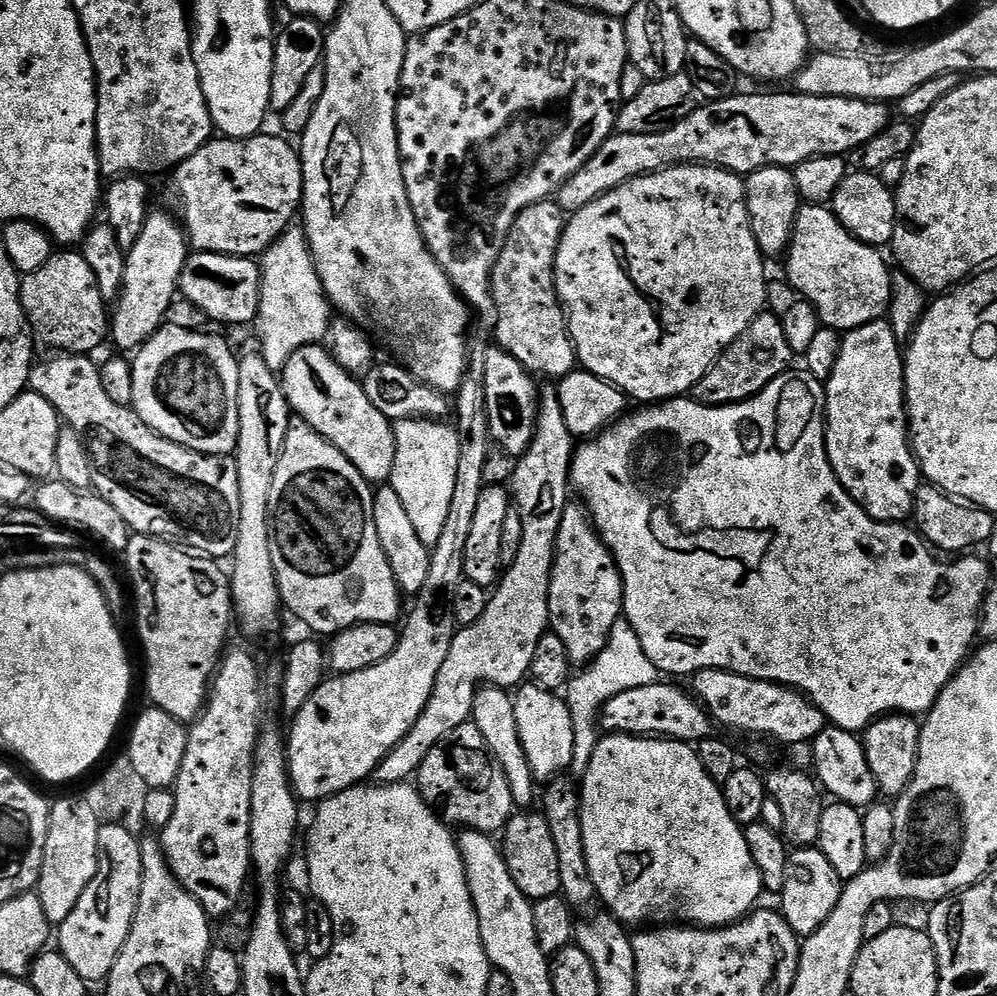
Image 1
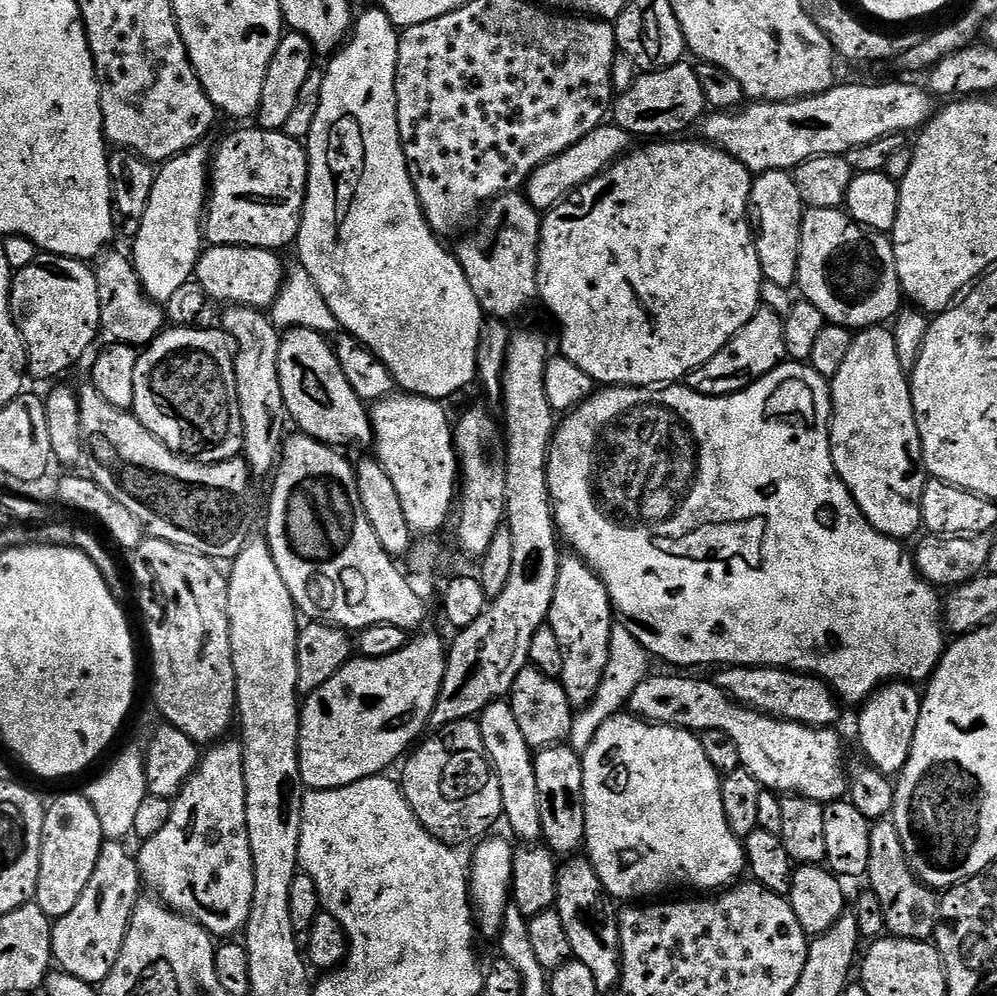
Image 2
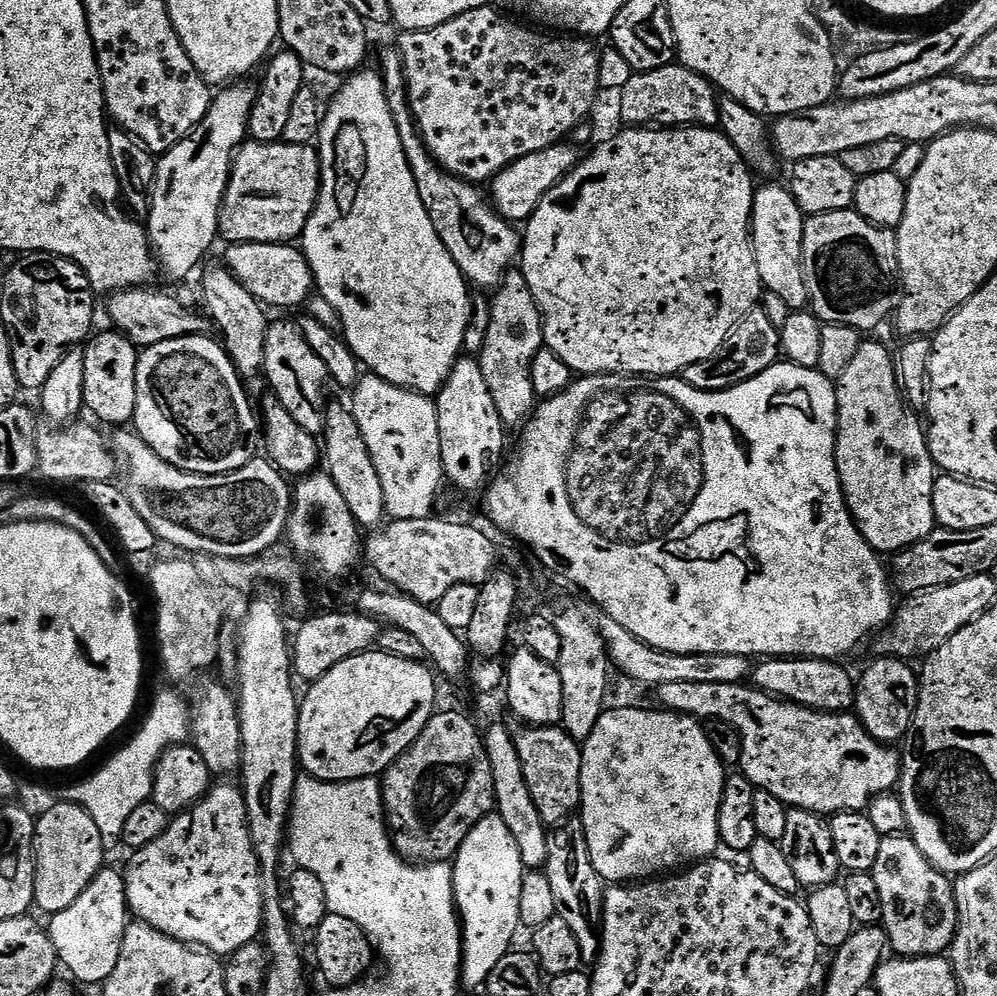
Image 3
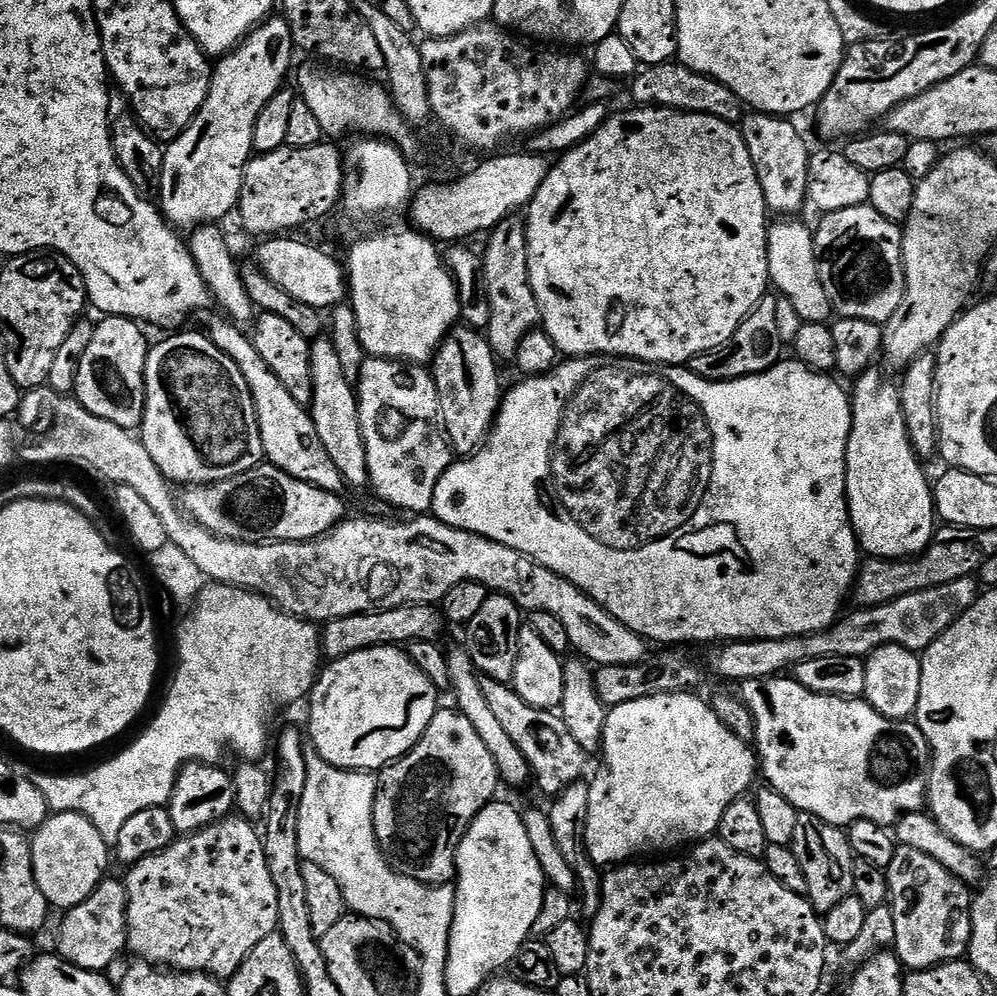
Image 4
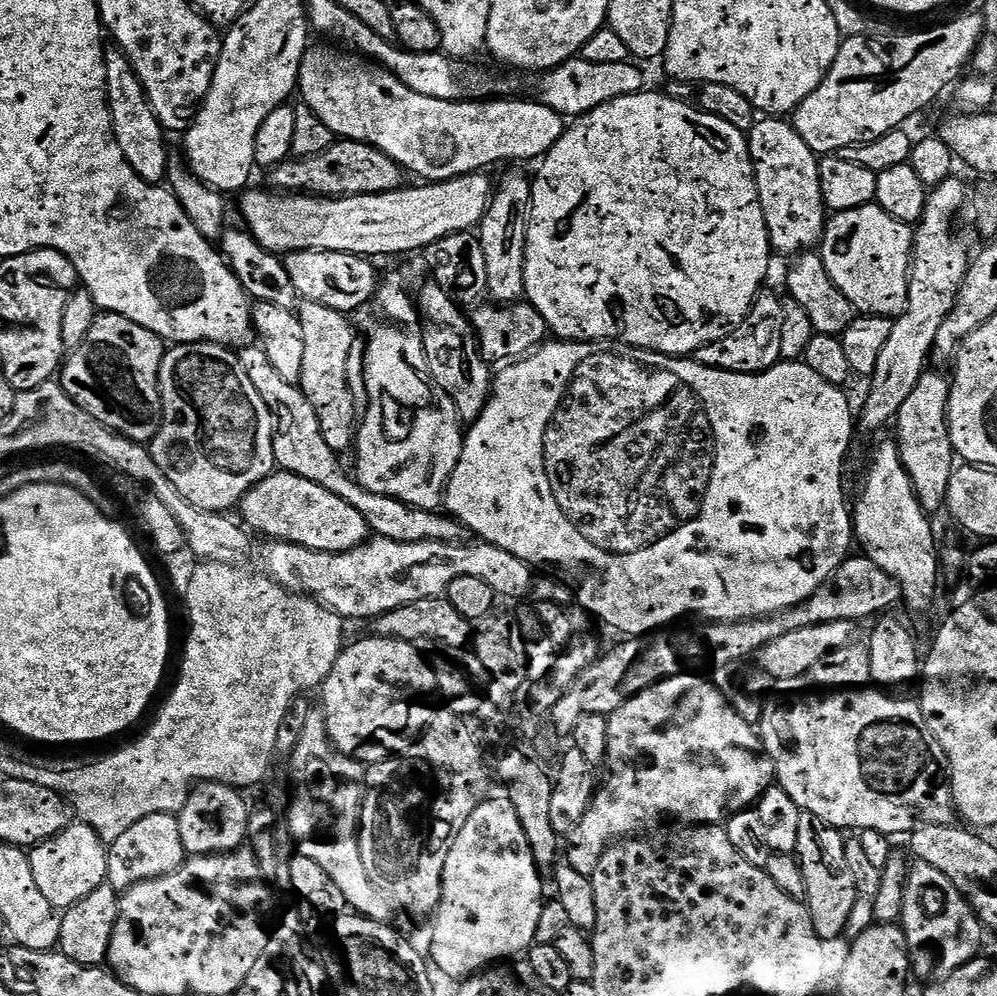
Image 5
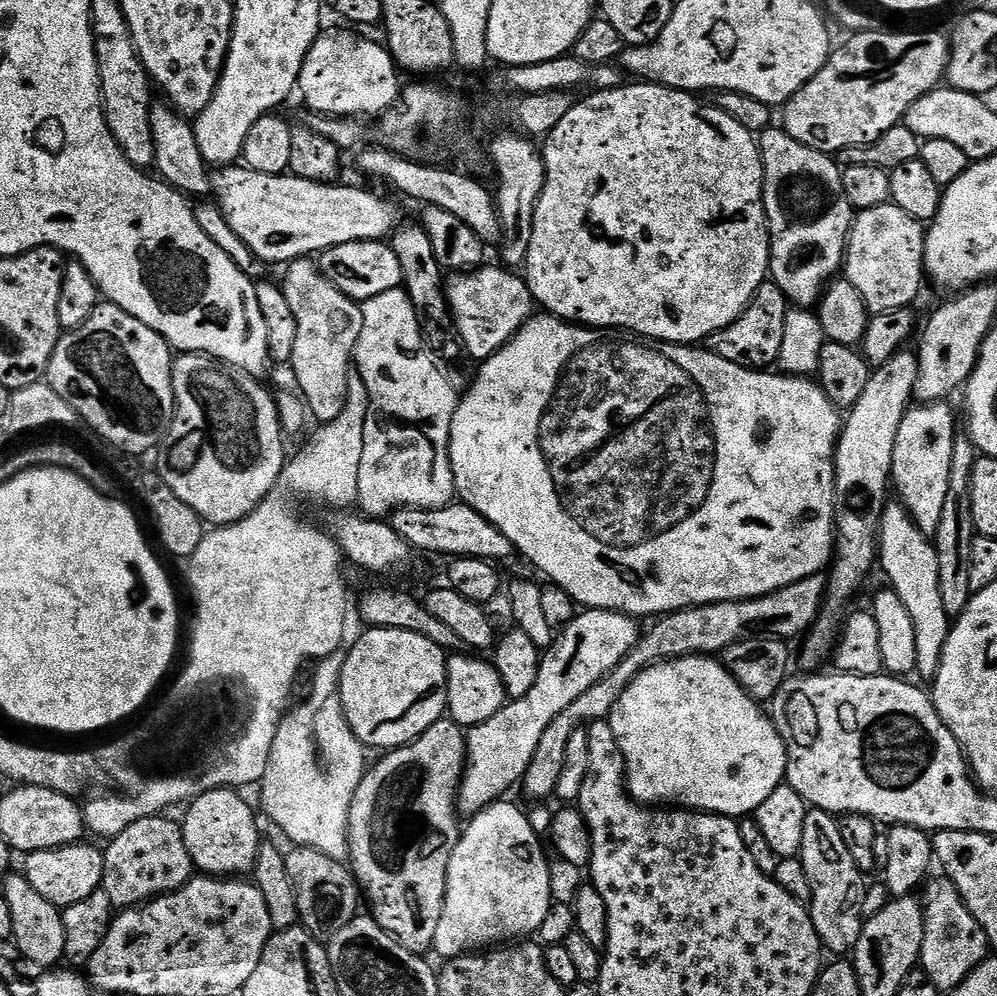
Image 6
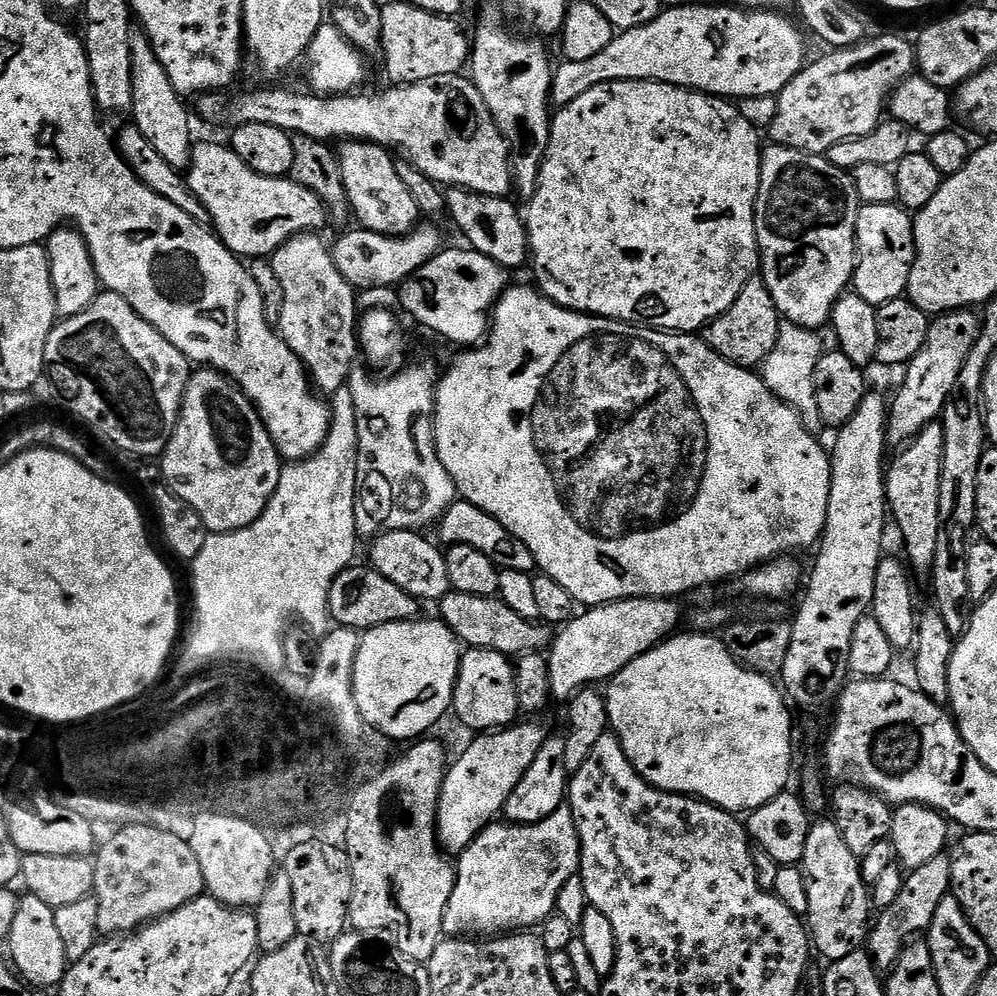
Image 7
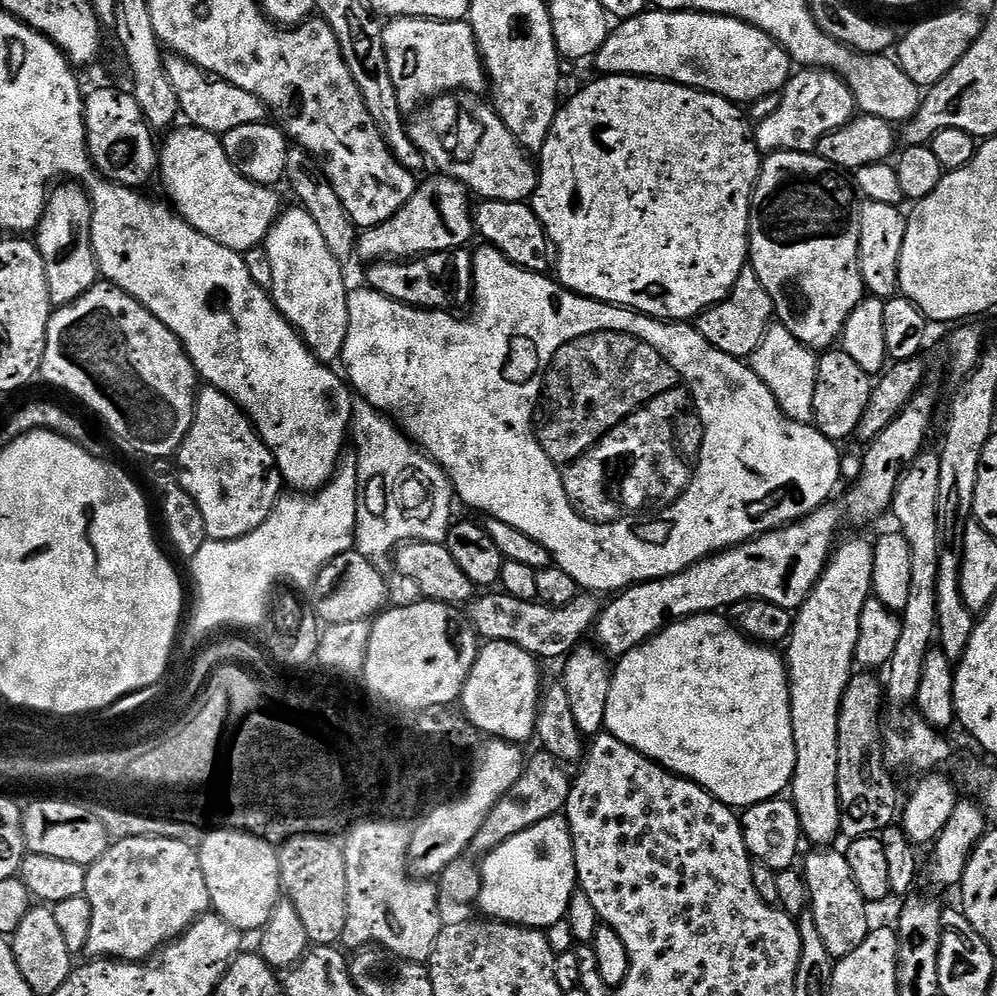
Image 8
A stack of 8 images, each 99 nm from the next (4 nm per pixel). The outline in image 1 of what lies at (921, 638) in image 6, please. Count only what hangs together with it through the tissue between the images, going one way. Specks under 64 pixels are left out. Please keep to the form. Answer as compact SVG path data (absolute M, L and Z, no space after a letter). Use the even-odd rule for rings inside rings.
M887 319L855 328L841 339L838 362L826 381L824 444L840 485L852 495L854 502L863 506L867 516L881 522L904 522L912 516L916 491L922 487L922 473L910 443L902 344Z

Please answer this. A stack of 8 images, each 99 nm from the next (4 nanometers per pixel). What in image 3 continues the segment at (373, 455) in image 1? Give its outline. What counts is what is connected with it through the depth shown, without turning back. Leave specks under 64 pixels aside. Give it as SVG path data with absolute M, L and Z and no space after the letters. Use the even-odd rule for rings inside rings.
M276 319L269 325L264 351L264 376L267 377L277 401L290 411L291 417L312 435L325 431L327 425L326 388L330 385L328 367L314 352L293 321Z

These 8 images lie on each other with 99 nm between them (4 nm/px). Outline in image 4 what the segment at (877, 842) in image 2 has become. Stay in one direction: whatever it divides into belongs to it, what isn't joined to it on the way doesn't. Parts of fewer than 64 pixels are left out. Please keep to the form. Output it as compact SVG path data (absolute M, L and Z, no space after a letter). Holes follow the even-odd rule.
M897 847L894 858L890 858L888 873L888 899L894 914L894 951L901 964L908 970L937 968L951 960L967 957L972 937L972 897L969 885L950 870L946 870L934 858L922 854L922 850Z

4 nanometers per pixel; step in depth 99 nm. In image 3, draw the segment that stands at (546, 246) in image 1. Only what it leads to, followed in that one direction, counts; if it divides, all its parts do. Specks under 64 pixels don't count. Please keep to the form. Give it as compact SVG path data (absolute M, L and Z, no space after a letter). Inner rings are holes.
M399 47L382 49L378 66L384 77L384 89L387 101L390 102L390 110L394 114L394 122L398 126L398 134L406 150L406 162L410 162L414 182L418 182L418 198L422 198L422 206L426 206L430 222L434 222L434 230L438 230L438 238L442 238L446 250L450 250L450 258L454 258L458 270L462 270L469 285L476 287L477 284L480 290L499 288L521 259L521 233L518 234L512 229L515 227L496 211L486 199L485 193L483 196L476 189L479 187L475 183L448 172L433 156L408 102L408 79L404 76L404 59Z

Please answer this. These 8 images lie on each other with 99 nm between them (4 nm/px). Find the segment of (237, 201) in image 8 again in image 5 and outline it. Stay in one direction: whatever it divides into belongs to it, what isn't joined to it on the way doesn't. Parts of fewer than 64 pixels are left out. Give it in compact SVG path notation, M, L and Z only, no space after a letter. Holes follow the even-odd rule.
M471 172L468 176L457 176L454 180L438 180L435 182L424 182L419 185L421 188L411 188L405 186L394 190L393 192L383 192L382 194L366 194L365 196L313 196L311 194L285 194L280 190L271 190L272 192L263 192L262 189L253 187L251 190L245 191L239 197L240 212L244 215L247 231L251 232L252 237L266 249L267 252L275 252L277 254L287 254L289 252L305 252L306 250L314 250L319 248L322 252L349 252L355 256L367 256L369 258L377 258L376 256L400 256L403 252L416 252L428 248L434 242L438 242L438 238L446 238L447 236L457 236L460 232L471 233L473 230L479 229L482 218L488 209L488 203L492 201L494 191L494 180L488 177L484 172Z

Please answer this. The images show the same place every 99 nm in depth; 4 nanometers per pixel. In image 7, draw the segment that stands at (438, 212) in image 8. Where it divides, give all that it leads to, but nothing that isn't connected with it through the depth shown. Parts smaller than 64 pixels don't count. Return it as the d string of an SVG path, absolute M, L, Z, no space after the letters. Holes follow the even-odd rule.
M424 223L413 228L407 236L383 236L377 232L363 230L346 233L337 244L331 245L334 266L338 266L338 274L346 278L346 282L353 290L390 288L403 284L442 250L440 232L432 225L435 223Z

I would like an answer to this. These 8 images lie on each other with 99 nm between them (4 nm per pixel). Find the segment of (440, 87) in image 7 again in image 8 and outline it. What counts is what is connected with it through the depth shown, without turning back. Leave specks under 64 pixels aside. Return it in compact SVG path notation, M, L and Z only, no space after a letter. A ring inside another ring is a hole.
M169 55L164 62L164 70L173 87L174 95L178 98L180 116L191 127L201 128L207 132L223 138L230 130L237 126L263 124L266 120L264 103L250 90L242 90L242 86L234 86L230 82L220 80L217 76L209 76L197 64L192 64L183 56ZM441 94L431 101L430 108L438 116L456 116L456 124L447 128L440 124L436 128L436 120L432 116L424 113L424 110L417 111L411 117L408 124L408 136L418 146L420 153L424 155L425 161L429 165L433 164L433 169L447 174L452 179L463 184L473 197L480 200L501 200L502 202L524 202L536 191L536 181L538 179L538 168L535 163L530 161L529 153L525 152L517 143L514 134L510 134L508 127L502 122L502 118L496 112L495 107L487 103L479 104L477 97L472 94L456 95Z

